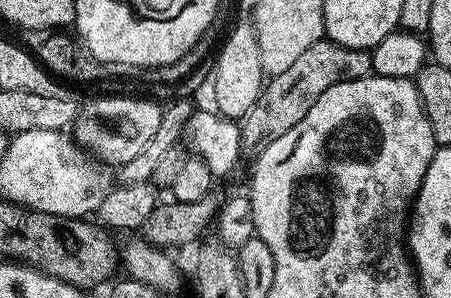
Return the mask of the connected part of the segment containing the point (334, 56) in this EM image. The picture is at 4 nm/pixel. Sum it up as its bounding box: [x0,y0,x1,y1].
[241,38,374,158]

